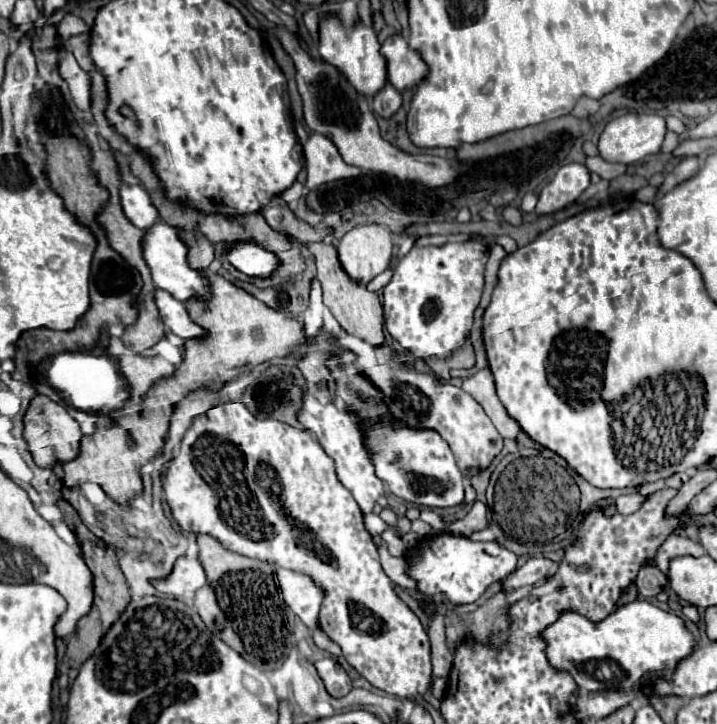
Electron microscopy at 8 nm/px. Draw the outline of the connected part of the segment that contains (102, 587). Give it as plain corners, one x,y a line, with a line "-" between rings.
59,501
59,509
63,511
63,517
65,517
65,523
69,525
69,529
71,531
75,529
75,535
77,535
79,545
83,549
85,563
89,565
89,569
93,571
93,577
95,577
95,603
93,603
93,611
85,619
81,619
81,627
77,627
77,635
73,635
73,639
67,643
67,655
63,659
65,665
71,667
71,657
73,657
75,661
79,661
79,663
75,663
75,667
79,667
81,661
85,661
99,647
103,635
117,623
117,619
121,617
121,613
125,611
125,607
131,603
131,593
129,593
127,579
121,573
121,567
119,567
119,561
117,561
115,551
109,549
101,539
97,539
83,525
83,521
79,519
79,513
71,507
71,503

